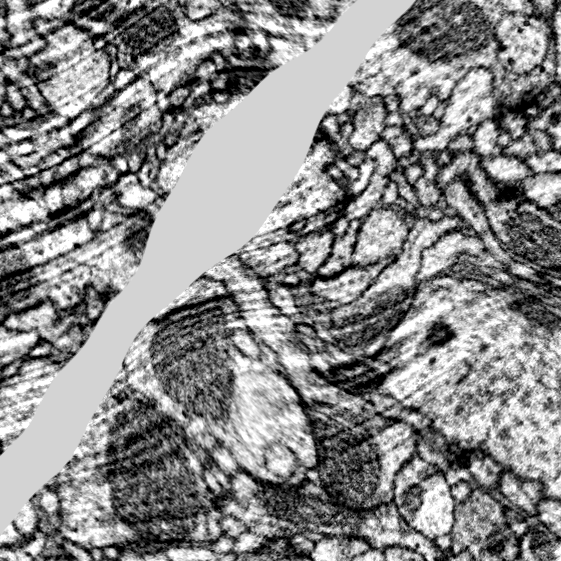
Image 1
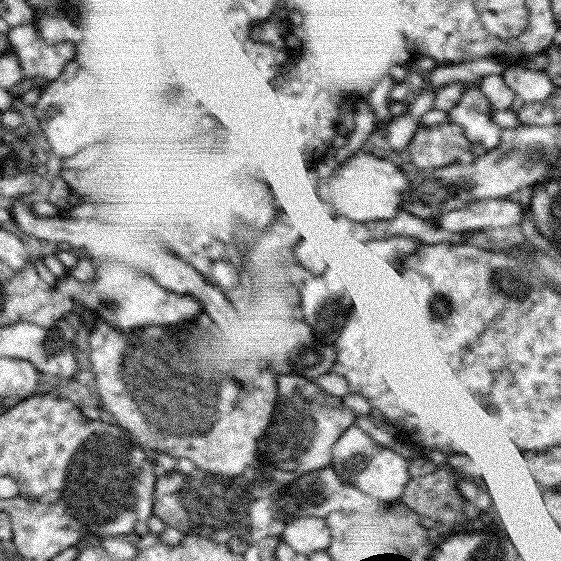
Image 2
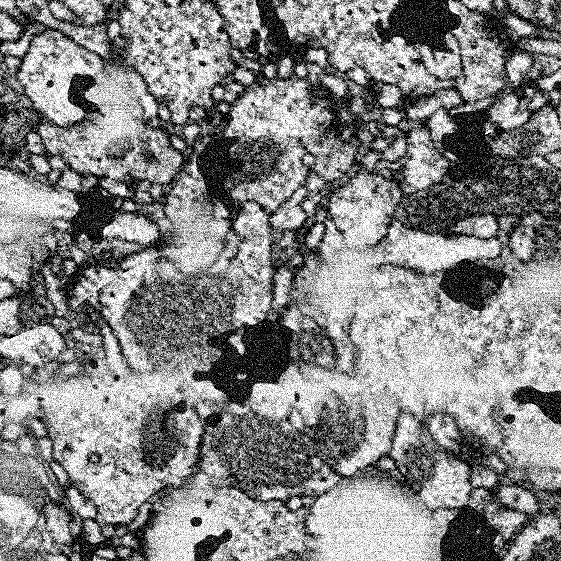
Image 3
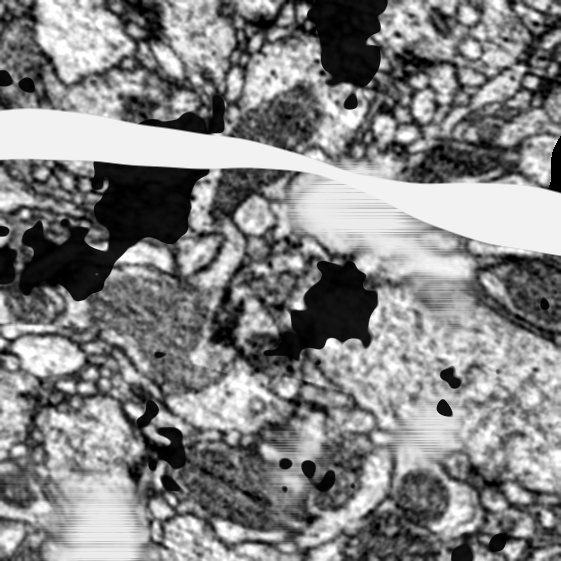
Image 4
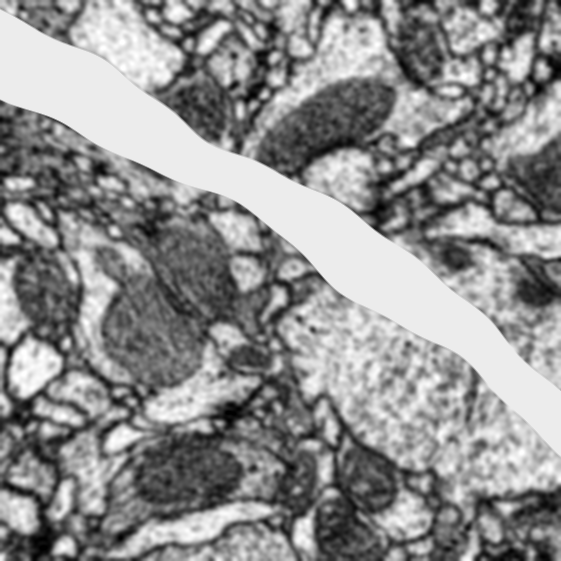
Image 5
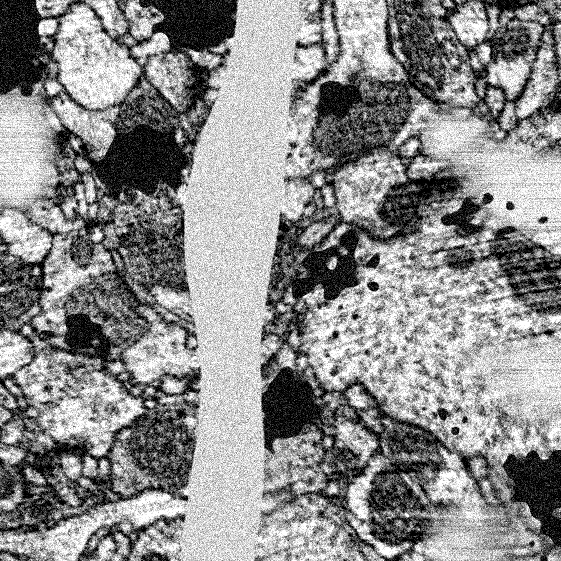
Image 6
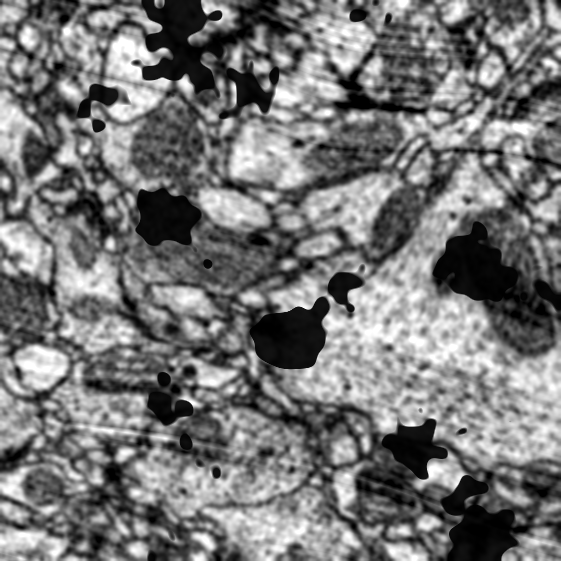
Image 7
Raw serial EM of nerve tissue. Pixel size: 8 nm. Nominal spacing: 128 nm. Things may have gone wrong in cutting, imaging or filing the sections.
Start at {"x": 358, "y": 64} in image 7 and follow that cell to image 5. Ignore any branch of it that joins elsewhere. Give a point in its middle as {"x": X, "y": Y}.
{"x": 340, "y": 97}

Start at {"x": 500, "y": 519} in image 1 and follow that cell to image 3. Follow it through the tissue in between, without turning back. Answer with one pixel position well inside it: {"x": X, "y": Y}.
{"x": 483, "y": 507}

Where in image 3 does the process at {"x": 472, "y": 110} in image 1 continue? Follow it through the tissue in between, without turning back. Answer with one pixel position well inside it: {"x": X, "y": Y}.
{"x": 399, "y": 149}

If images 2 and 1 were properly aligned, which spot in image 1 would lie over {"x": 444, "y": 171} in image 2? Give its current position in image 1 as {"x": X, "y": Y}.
{"x": 430, "y": 216}

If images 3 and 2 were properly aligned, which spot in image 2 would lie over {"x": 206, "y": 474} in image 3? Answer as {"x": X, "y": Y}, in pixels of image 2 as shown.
{"x": 148, "y": 516}

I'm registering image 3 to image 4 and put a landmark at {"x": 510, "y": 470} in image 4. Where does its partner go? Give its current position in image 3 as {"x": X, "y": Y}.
{"x": 503, "y": 446}

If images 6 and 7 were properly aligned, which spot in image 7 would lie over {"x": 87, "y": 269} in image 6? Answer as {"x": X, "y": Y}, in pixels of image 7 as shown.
{"x": 102, "y": 278}

